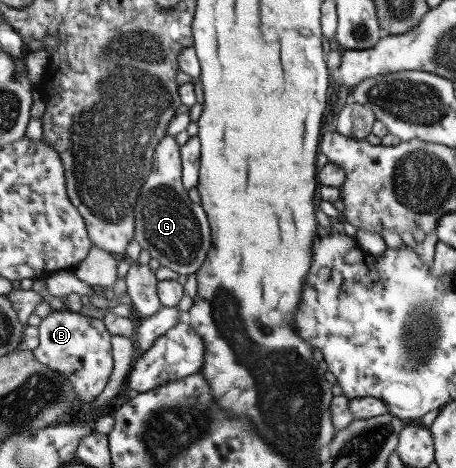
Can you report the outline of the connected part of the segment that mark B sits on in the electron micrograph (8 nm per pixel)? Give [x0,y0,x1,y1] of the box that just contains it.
[34,310,114,404]

